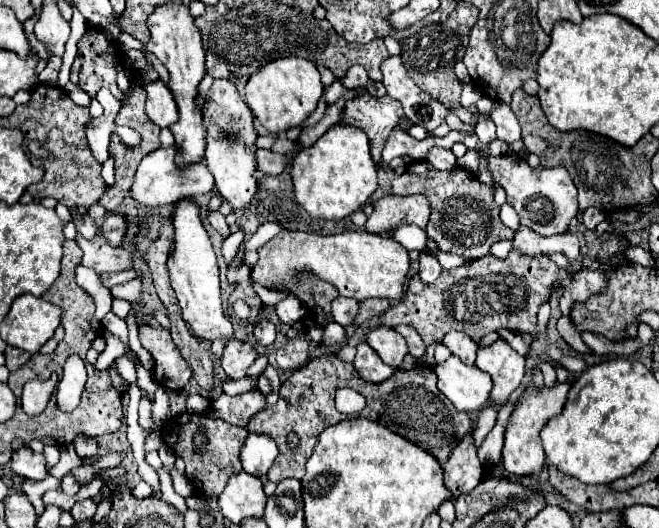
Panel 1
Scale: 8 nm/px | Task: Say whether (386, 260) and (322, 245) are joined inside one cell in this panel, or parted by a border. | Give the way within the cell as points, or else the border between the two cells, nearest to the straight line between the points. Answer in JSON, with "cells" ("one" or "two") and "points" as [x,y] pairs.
{"cells":"one","points":[[353,261]]}

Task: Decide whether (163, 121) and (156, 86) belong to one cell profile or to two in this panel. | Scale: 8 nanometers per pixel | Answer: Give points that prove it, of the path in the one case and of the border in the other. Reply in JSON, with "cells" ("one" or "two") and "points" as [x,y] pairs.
{"cells":"one","points":[[161,121]]}

